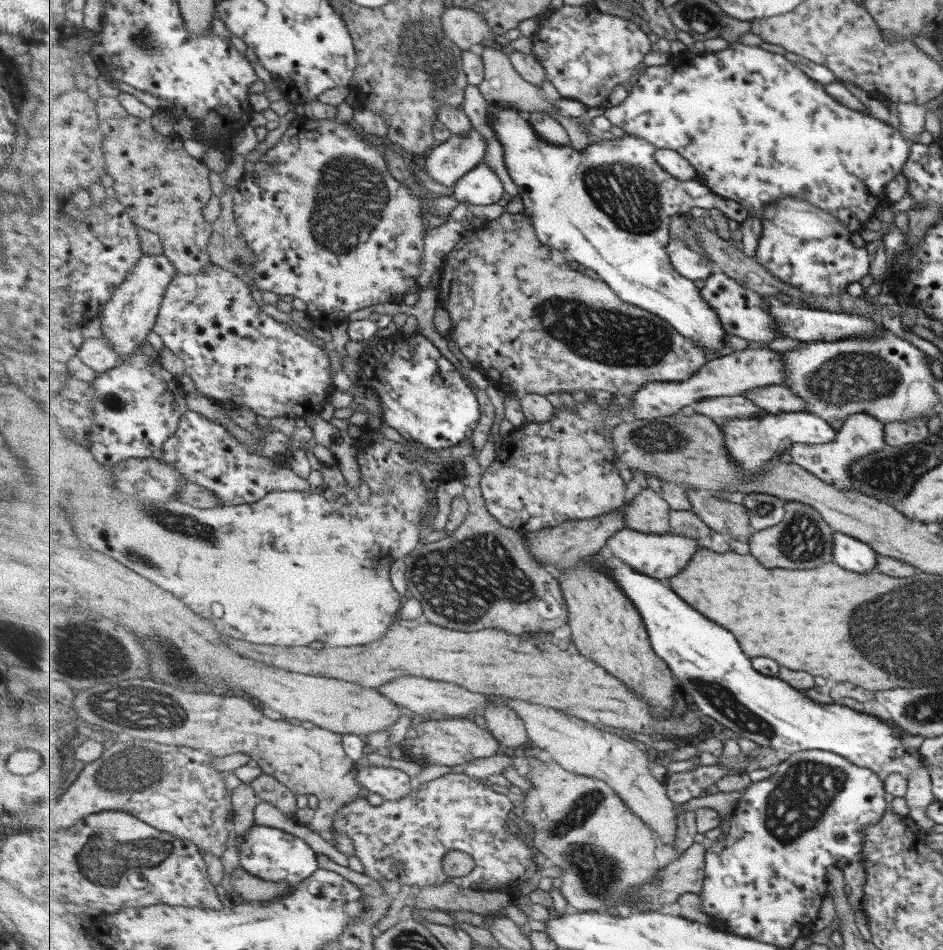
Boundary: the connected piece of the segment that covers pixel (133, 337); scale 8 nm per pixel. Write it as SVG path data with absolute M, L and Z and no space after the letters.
M166 254L156 256L144 255L116 296L105 306L102 314L103 334L113 347L122 354L121 358L129 358L130 354L140 352L142 344L148 340L150 332L155 331L159 316L167 296L168 287L174 280L178 268Z

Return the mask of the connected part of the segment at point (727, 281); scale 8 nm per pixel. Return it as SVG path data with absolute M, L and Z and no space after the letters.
M716 272L705 281L702 291L708 304L711 304L711 307L720 314L720 321L728 335L733 334L756 342L772 342L780 337L786 337L779 332L778 321L776 321L776 317L772 317L772 312L769 312L764 296L748 288L745 284L740 284L729 274Z

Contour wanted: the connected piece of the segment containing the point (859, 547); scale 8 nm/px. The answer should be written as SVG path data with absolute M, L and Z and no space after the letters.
M834 532L832 540L832 558L840 568L850 572L867 574L876 568L876 557L879 555L860 539Z

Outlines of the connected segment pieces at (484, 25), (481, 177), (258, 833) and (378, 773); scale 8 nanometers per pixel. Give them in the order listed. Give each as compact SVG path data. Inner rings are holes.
M460 6L448 8L443 16L443 27L448 38L465 52L482 49L482 42L492 38L496 40L498 36L481 12Z
M478 165L455 187L455 196L472 204L496 204L504 198L504 182L489 165Z
M254 825L245 836L238 852L241 857L240 866L254 876L270 882L290 883L296 887L311 878L320 868L320 853L312 848L306 839L286 832L281 828L268 825Z
M356 762L357 778L366 792L376 792L386 801L403 800L413 791L412 776L404 770L392 767L377 767L372 764Z

